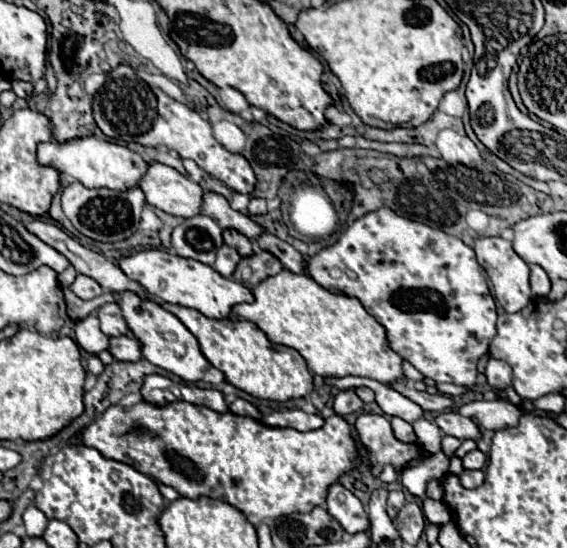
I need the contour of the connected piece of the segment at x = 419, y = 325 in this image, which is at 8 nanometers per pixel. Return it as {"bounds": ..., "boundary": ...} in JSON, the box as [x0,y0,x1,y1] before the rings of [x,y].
{"bounds":[307,207,497,389],"boundary":[[[383,207],[359,217],[335,245],[311,257],[307,261],[307,273],[323,289],[359,299],[365,311],[387,329],[391,347],[425,377],[437,383],[453,383],[467,389],[475,387],[477,361],[487,353],[487,347],[495,337],[497,311],[485,273],[475,259],[475,251],[461,239],[399,217],[391,209]]]}

